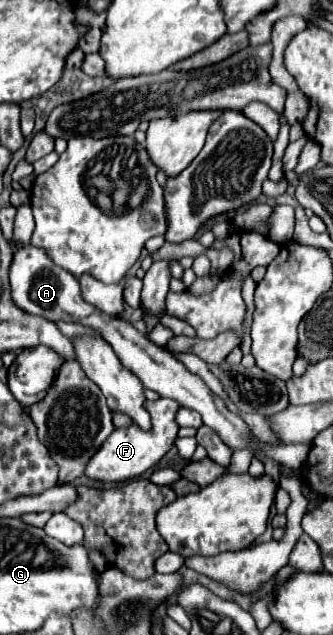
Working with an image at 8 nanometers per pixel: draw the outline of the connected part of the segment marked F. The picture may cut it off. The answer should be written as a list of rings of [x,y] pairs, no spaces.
[[[159,398],[157,402],[147,402],[147,410],[153,416],[153,428],[149,432],[143,432],[137,424],[131,424],[129,428],[115,430],[87,462],[85,476],[97,482],[125,482],[141,476],[145,470],[155,466],[177,438],[177,430],[179,430],[179,426],[175,424],[177,408],[179,404],[175,400]]]

